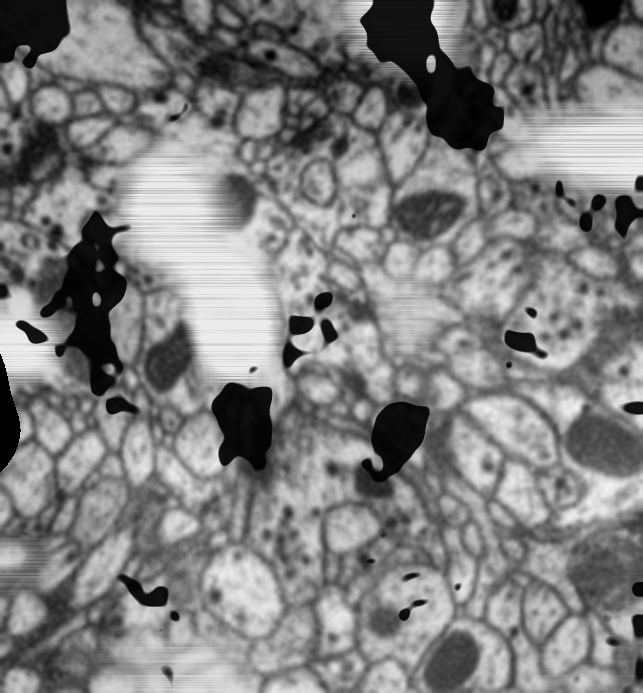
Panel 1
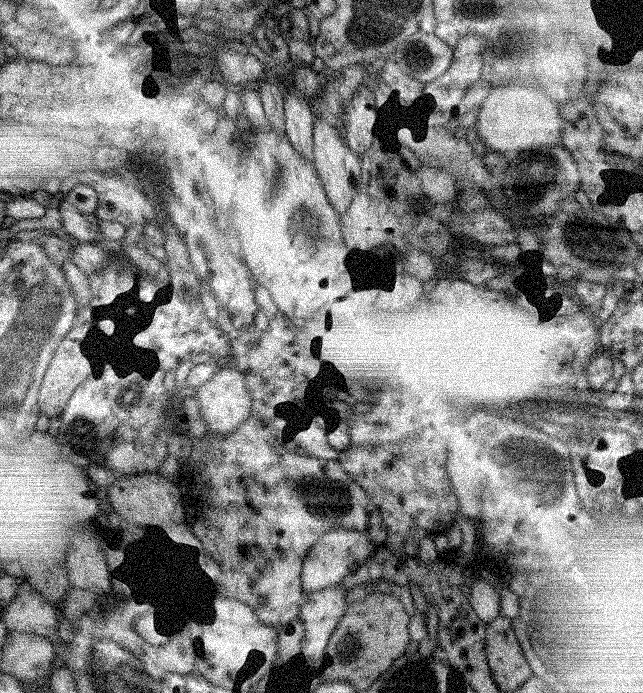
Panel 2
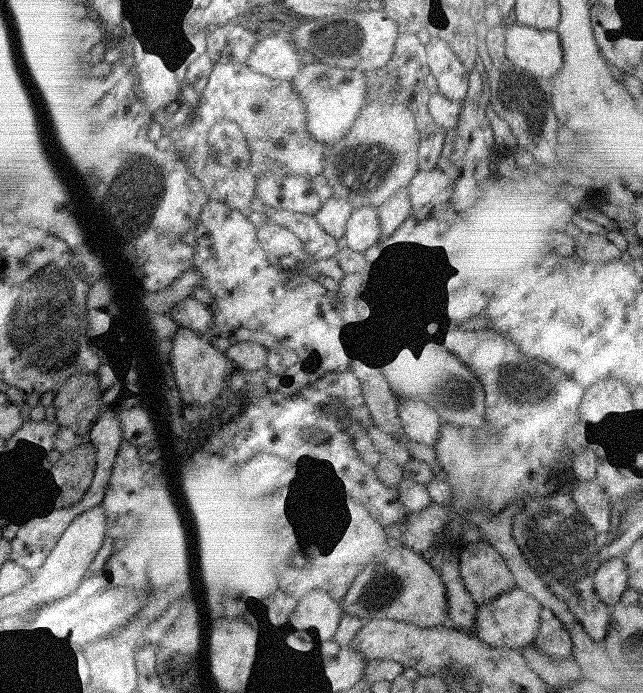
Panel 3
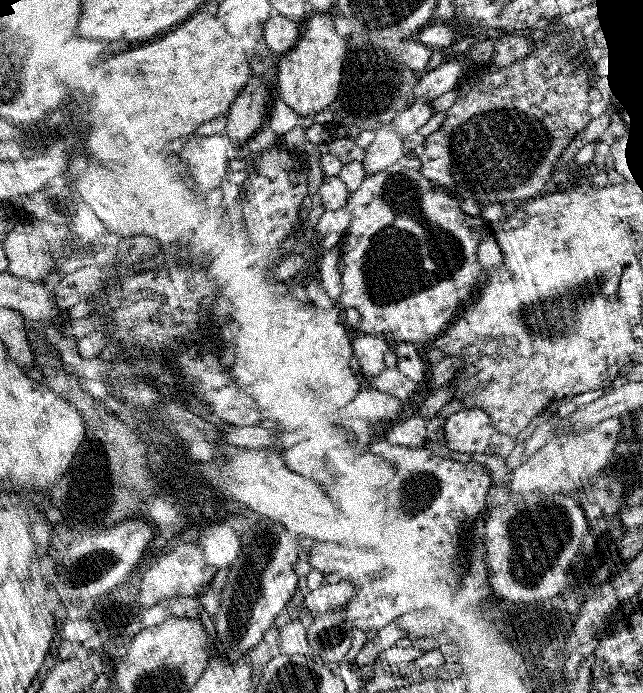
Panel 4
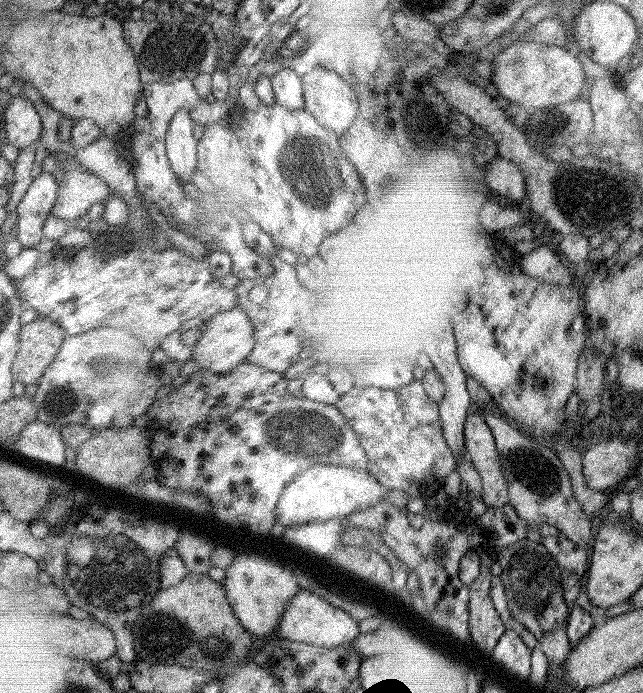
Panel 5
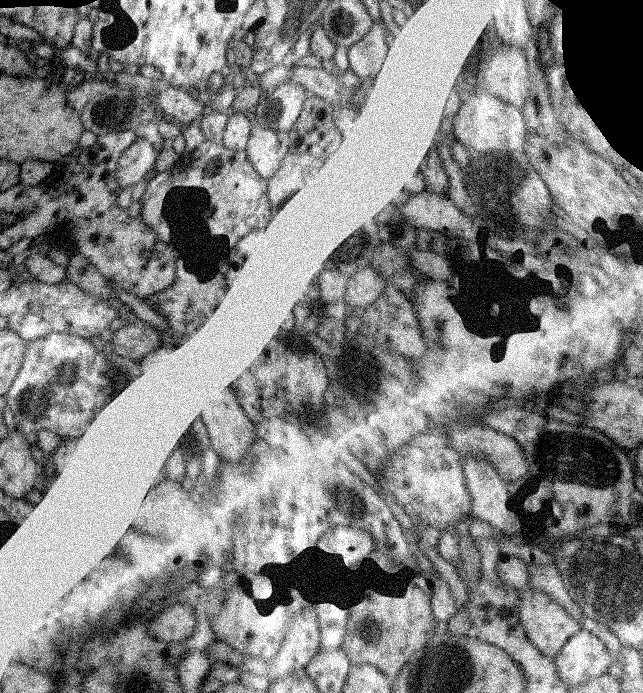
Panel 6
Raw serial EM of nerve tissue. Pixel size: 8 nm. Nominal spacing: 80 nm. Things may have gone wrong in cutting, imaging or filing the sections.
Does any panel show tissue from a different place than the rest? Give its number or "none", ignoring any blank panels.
4

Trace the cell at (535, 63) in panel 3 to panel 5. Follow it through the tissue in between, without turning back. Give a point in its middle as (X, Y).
(540, 77)

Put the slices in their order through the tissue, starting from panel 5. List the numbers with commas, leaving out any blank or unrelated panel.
5, 2, 6, 1, 3

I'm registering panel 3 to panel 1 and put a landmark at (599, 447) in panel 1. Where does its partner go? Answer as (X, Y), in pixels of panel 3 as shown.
(525, 388)

